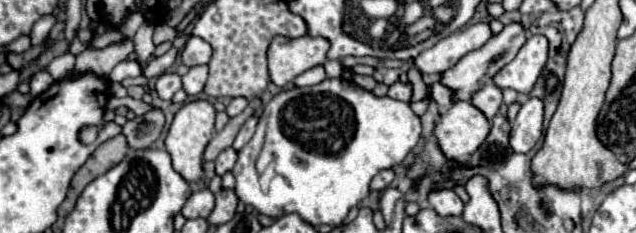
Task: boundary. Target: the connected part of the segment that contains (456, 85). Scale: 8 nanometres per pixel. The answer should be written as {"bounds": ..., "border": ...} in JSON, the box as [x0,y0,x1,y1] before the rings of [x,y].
{"bounds":[440,22,526,102],"border":[[[512,22],[512,24],[506,24],[504,30],[496,36],[492,36],[482,48],[466,54],[456,66],[452,66],[450,70],[446,70],[442,76],[440,76],[440,82],[452,92],[452,102],[460,102],[460,100],[470,100],[474,96],[474,92],[478,92],[484,84],[492,82],[494,74],[498,74],[498,70],[502,70],[502,66],[510,64],[518,50],[524,46],[526,42],[526,30],[520,22]]]}

